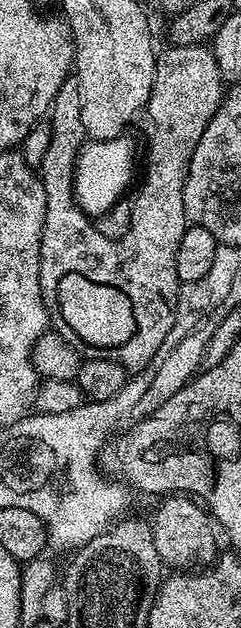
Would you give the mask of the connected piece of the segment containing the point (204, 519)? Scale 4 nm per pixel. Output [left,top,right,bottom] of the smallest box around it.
[151,496,219,572]

